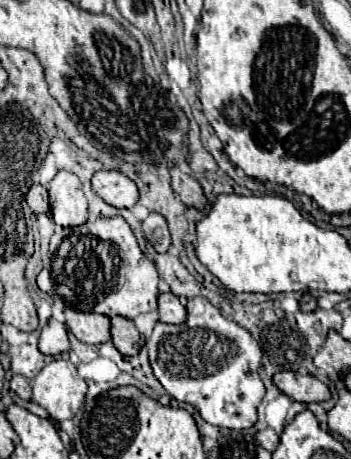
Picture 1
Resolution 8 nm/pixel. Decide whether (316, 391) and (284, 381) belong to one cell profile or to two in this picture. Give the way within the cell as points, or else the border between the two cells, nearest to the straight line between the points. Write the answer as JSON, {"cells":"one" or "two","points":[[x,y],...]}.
{"cells":"one","points":[[309,398]]}

